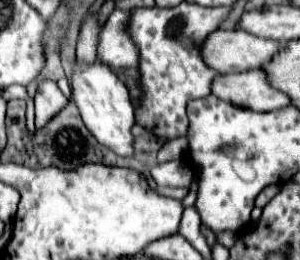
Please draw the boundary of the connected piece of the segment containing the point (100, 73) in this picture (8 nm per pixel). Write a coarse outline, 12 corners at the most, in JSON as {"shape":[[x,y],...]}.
{"shape":[[99,60],[73,72],[73,100],[95,140],[135,156],[127,86]]}

